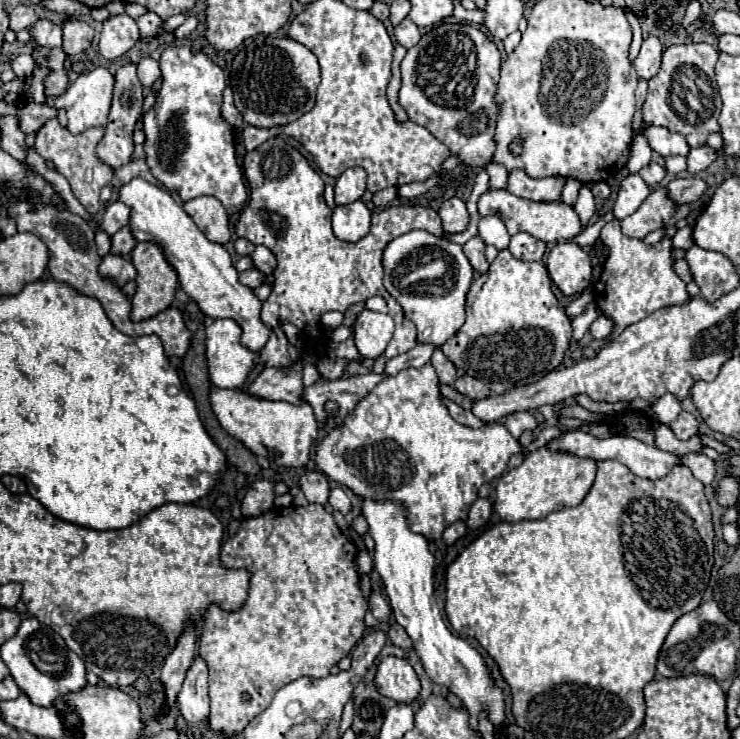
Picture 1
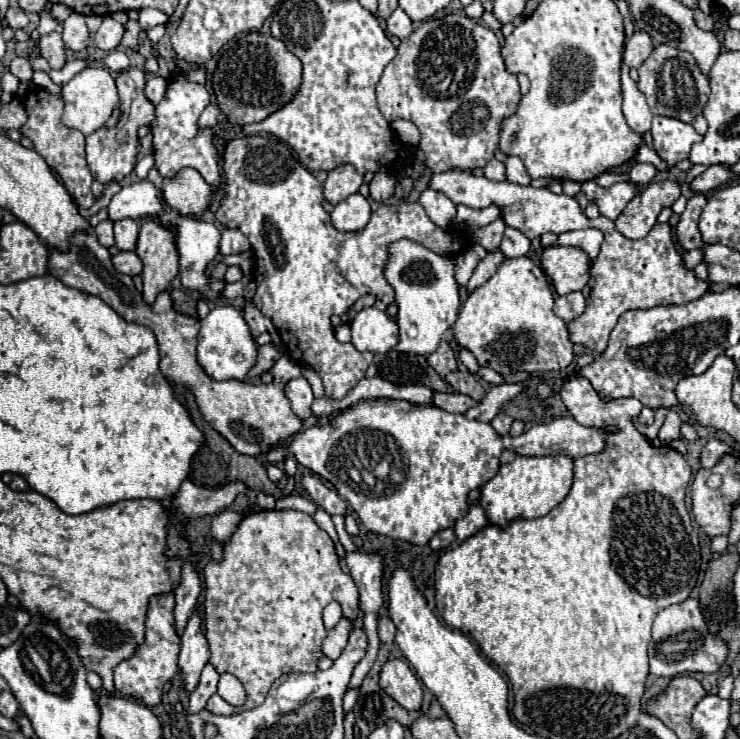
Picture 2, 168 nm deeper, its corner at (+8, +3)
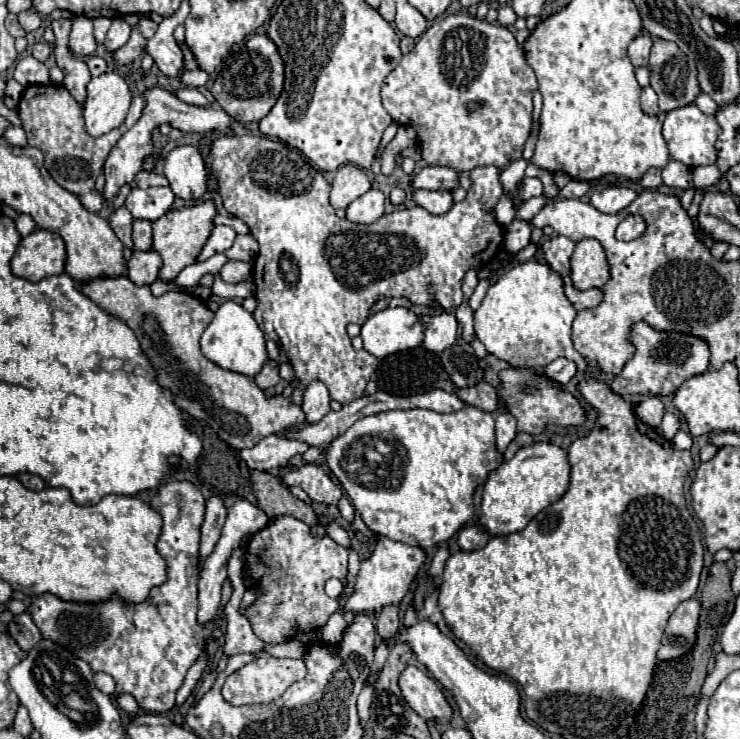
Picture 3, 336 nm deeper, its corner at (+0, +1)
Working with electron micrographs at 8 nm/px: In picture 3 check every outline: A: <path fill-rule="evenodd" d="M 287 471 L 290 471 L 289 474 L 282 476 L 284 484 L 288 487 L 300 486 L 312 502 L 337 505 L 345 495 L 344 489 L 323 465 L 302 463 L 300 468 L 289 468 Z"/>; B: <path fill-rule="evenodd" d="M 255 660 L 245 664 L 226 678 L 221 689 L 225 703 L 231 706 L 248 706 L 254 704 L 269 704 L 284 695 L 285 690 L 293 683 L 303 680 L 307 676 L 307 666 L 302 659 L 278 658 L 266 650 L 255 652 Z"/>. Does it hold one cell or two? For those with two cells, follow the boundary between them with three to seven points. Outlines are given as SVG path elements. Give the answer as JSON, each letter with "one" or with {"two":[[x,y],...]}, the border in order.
{"A":"one","B":"one"}

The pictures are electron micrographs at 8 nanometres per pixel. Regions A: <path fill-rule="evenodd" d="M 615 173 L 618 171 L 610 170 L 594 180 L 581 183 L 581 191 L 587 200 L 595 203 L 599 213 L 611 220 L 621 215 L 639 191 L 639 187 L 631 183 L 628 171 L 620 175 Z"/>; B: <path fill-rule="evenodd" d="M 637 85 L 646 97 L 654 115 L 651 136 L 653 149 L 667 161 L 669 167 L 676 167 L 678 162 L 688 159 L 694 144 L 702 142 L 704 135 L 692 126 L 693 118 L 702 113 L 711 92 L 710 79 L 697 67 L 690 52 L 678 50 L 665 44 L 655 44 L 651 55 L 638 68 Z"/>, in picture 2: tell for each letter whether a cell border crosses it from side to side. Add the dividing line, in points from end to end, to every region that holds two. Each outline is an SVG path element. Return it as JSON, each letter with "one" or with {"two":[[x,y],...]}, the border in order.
{"A":{"two":[[594,180],[603,187],[621,180],[630,183]]},"B":{"two":[[654,115],[676,117],[691,123]]}}

